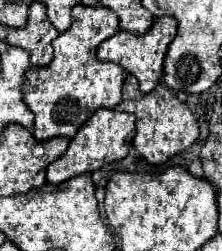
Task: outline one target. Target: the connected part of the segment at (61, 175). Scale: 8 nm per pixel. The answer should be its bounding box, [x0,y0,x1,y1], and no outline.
[47,109,135,185]

